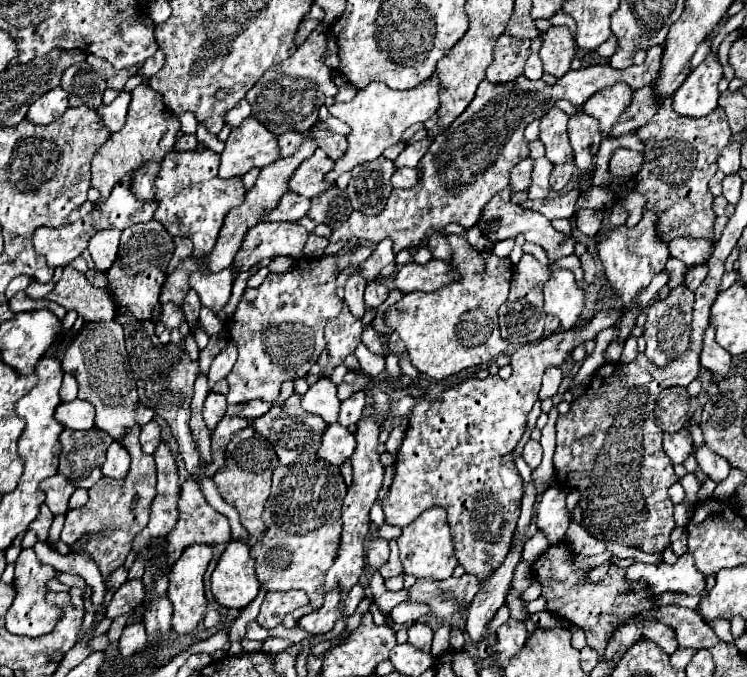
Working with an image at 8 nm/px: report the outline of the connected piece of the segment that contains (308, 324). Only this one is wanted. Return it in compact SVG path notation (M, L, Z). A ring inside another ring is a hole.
M337 255L314 258L309 263L297 263L291 271L277 275L269 273L261 287L245 289L233 319L227 323L229 339L237 341L239 359L227 375L229 405L247 403L253 399L277 401L283 381L305 377L319 353L325 349L323 327L327 319L337 317L343 301L337 297Z

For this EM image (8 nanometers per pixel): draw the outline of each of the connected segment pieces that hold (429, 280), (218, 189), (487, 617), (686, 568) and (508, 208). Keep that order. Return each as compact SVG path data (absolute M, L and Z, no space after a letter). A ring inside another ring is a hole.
M431 259L425 265L407 263L397 271L393 283L395 283L395 289L399 289L403 293L409 293L409 291L427 293L427 291L435 291L435 289L447 285L449 281L453 281L453 277L449 277L447 271L449 271L447 261Z
M195 149L177 153L171 151L163 157L161 169L155 177L157 213L153 219L163 223L163 227L175 237L189 237L195 245L195 255L201 257L209 253L217 241L223 217L231 207L237 207L245 199L245 189L239 177L221 179L217 175L219 155L211 149Z
M519 541L515 547L511 547L507 559L497 569L497 573L493 573L493 577L489 577L485 589L479 591L473 599L473 603L469 605L469 617L467 617L465 629L473 641L479 641L483 637L481 635L483 627L493 619L495 611L505 603L511 575L513 575L513 569L521 557L521 551L523 551L523 543Z
M689 553L681 555L677 563L633 563L625 567L625 577L629 583L645 583L655 595L665 591L679 591L685 595L699 595L705 589L705 577L695 569L693 557Z
M503 189L501 193L497 193L497 195L491 197L491 201L483 207L477 225L479 225L481 233L491 243L499 243L499 241L509 239L509 237L515 239L517 235L525 235L527 241L537 243L537 245L541 245L547 251L549 263L553 263L553 261L557 261L557 259L561 259L565 255L571 255L573 247L575 247L575 239L573 237L565 237L563 233L559 233L557 229L553 229L553 225L551 225L551 221L547 217L543 217L537 211L527 211L527 209L523 209L519 205L513 205L511 197L509 197L509 189Z

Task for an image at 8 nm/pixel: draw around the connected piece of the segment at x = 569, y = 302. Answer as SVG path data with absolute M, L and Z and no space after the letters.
M555 269L551 279L543 287L545 313L561 321L561 331L569 331L577 325L583 311L583 291L577 287L573 273L567 269Z

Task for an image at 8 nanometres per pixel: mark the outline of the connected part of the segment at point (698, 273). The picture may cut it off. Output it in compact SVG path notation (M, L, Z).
M707 265L691 267L691 269L687 271L687 275L685 275L685 285L687 285L691 291L695 291L695 289L703 283L705 277L707 277Z

